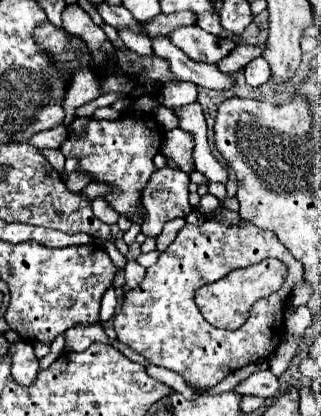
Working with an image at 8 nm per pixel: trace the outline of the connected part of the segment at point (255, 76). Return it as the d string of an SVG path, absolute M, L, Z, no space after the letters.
M255 58L243 68L243 74L245 74L247 84L257 88L257 86L261 86L261 84L265 84L269 80L271 70L269 70L269 64L267 64L265 58Z

